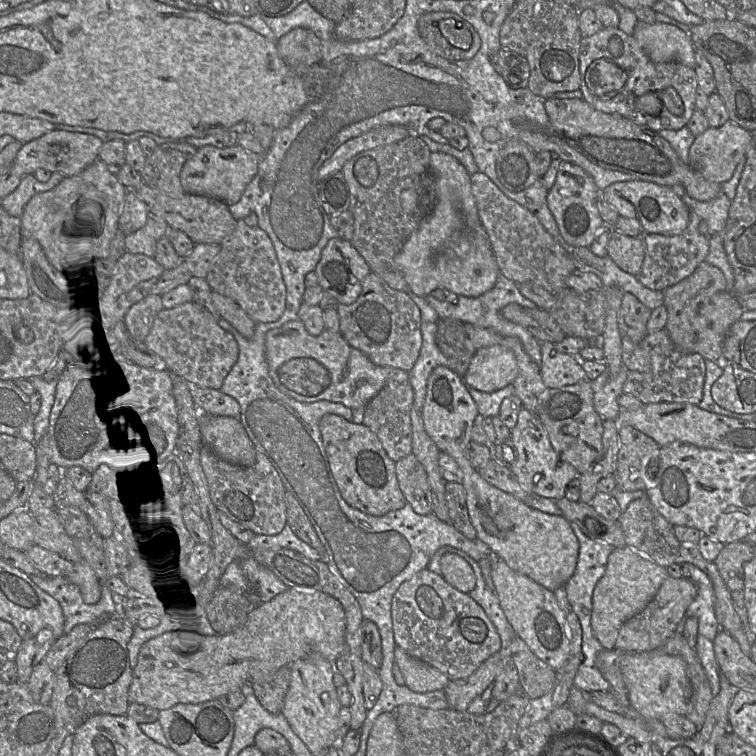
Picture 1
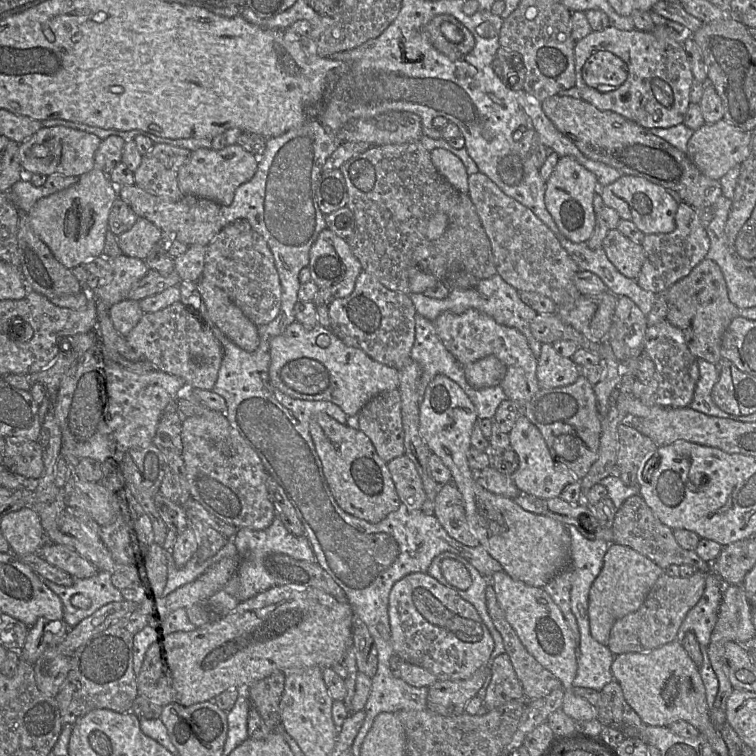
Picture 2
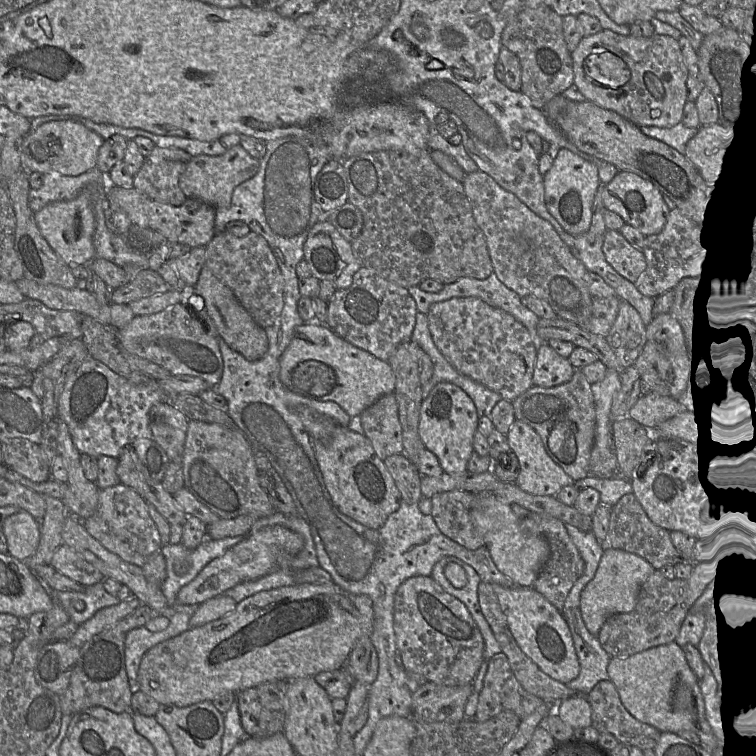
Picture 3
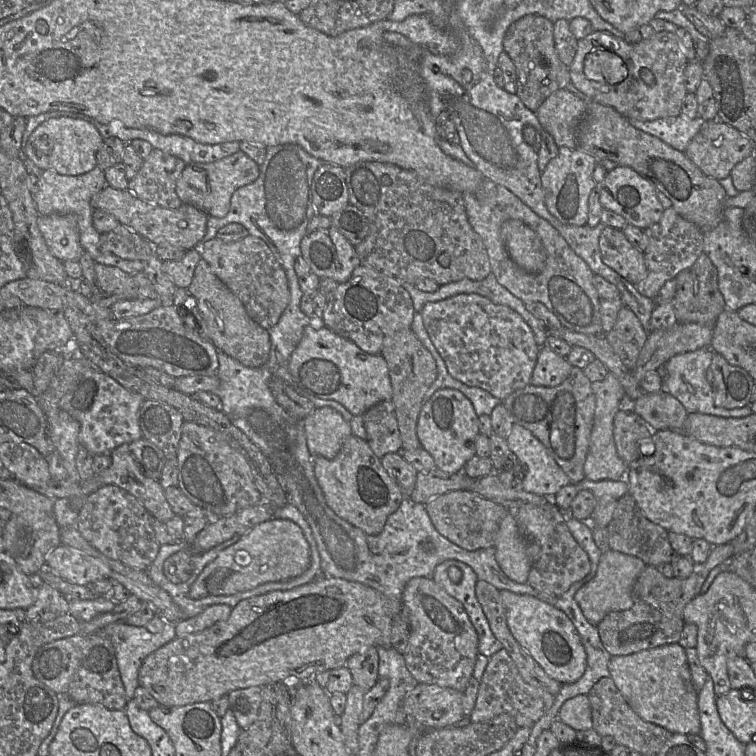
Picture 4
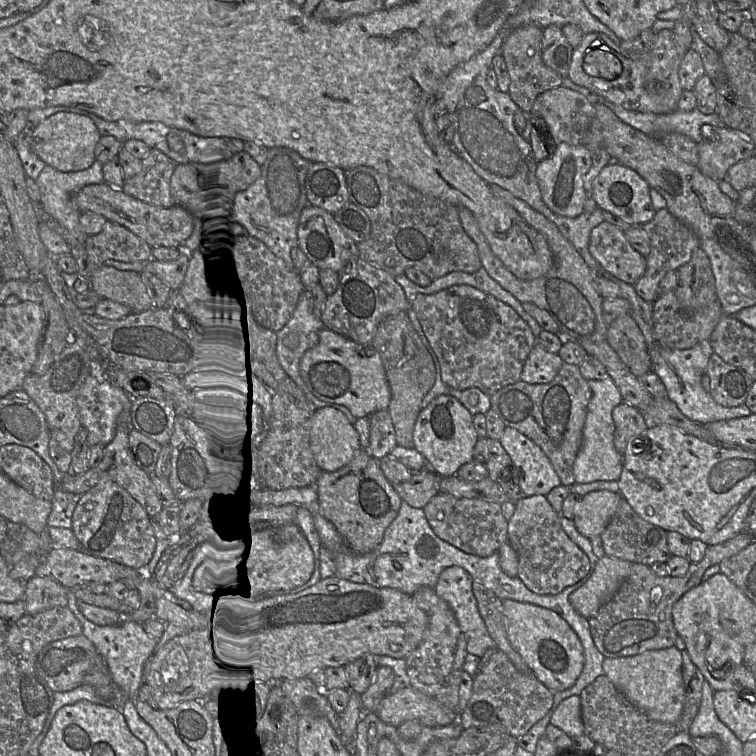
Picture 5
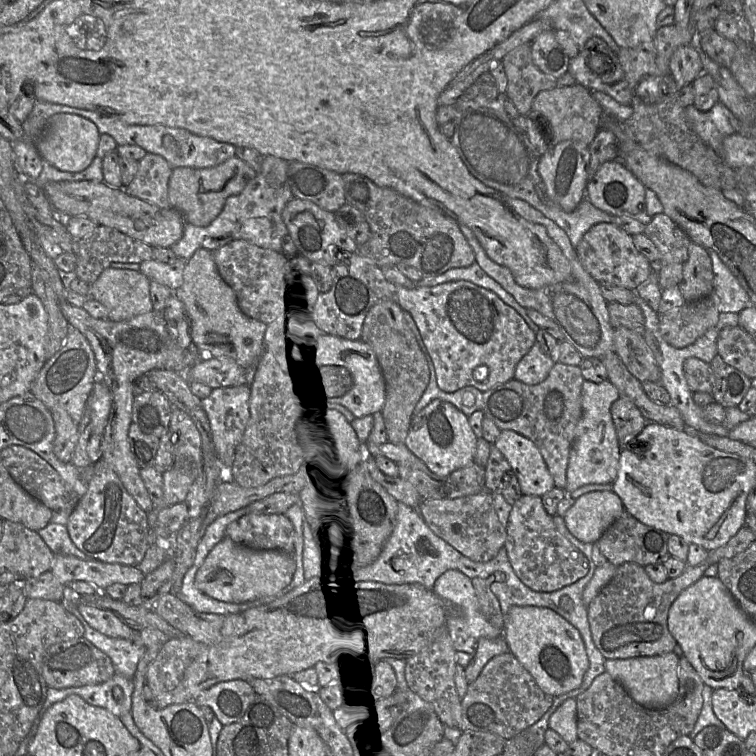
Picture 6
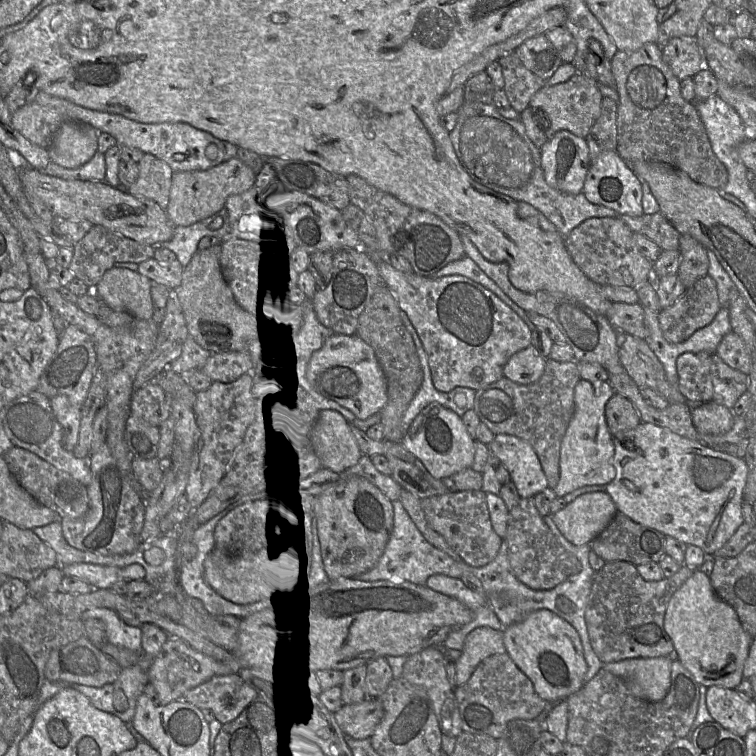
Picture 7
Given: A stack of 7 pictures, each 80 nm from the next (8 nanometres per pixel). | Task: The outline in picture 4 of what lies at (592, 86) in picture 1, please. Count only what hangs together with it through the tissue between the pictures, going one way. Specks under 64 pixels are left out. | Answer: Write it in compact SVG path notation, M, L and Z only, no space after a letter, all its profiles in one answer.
M598 49L586 54L584 74L589 80L615 85L627 78L628 69L619 55Z

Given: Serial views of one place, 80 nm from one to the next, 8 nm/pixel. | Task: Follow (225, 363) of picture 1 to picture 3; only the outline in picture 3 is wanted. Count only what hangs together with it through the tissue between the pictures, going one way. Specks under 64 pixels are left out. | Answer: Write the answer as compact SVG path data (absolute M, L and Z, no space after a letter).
M180 302L154 314L135 316L125 327L117 330L116 335L123 350L160 365L171 375L196 376L203 379L209 387L213 387L221 379L223 360L217 339L207 334L202 323L189 313L188 307L181 305Z

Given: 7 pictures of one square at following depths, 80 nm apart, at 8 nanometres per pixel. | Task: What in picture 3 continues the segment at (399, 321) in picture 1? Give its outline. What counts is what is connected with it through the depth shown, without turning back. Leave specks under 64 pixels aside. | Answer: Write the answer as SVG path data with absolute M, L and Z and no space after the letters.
M362 266L350 287L337 289L328 303L325 323L335 334L380 360L388 362L395 349L411 340L418 313L409 290Z

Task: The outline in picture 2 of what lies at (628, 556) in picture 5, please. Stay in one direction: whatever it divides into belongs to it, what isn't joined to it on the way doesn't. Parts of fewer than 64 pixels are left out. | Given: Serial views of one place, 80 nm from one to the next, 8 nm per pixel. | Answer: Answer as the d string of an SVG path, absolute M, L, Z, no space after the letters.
M633 495L627 498L621 507L617 509L611 530L615 544L632 548L662 569L670 565L680 566L687 564L695 568L696 571L707 574L713 571L712 563L702 560L695 550L683 549L677 543L673 535L673 529L663 524L654 515L651 508L640 495Z

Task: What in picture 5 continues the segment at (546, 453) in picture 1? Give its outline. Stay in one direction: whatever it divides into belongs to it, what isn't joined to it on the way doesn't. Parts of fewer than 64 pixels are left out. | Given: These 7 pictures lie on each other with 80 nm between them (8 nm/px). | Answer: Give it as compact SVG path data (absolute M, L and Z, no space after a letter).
M506 426L499 439L518 472L518 484L524 496L546 496L561 481L549 458L532 440Z

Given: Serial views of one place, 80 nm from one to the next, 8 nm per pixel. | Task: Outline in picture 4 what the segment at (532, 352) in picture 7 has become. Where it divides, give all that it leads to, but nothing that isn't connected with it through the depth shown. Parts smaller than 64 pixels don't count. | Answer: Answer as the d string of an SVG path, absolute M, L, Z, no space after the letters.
M543 345L539 348L530 384L545 387L557 386L569 376L571 368L572 365L565 357Z

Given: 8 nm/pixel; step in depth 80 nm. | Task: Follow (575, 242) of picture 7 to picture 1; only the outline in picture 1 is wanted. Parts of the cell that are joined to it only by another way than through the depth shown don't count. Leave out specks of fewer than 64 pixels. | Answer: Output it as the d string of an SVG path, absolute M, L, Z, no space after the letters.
M612 229L607 244L607 256L623 271L638 275L645 256L643 237L629 237Z

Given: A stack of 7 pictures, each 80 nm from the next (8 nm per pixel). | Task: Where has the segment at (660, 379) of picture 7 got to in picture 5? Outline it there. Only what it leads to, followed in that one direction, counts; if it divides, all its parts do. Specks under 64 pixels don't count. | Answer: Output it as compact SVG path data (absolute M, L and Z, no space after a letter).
M630 313L620 315L608 326L606 340L636 377L651 371L644 336Z

